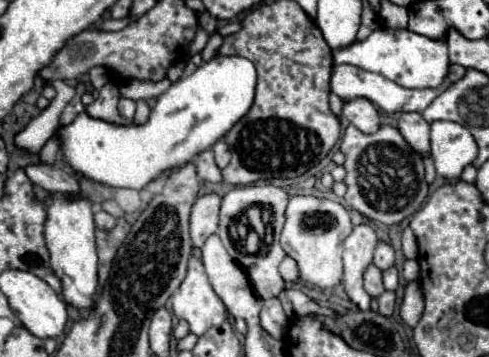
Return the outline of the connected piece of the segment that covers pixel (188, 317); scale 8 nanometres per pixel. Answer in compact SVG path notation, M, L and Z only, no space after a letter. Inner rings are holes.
M190 257L188 275L172 295L172 311L178 319L184 319L190 333L198 337L226 319L226 307L208 283L202 261L196 257Z

